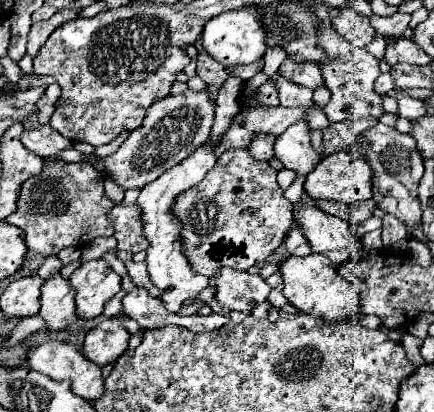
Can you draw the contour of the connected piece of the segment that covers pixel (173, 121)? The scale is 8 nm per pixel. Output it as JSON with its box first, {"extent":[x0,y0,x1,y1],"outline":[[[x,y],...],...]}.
{"extent":[103,90,215,190],"outline":[[[187,90],[179,96],[167,96],[155,102],[147,110],[141,128],[133,130],[113,156],[103,158],[107,174],[127,190],[141,188],[157,180],[157,176],[161,176],[167,168],[173,168],[173,164],[179,164],[185,156],[189,156],[189,152],[207,142],[213,114],[215,106],[209,102],[209,92]]]}

